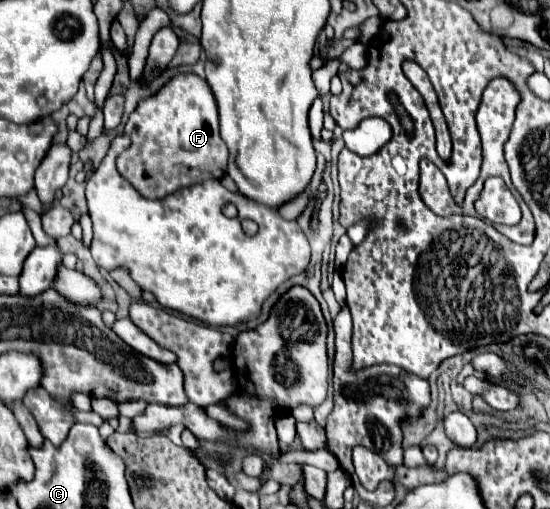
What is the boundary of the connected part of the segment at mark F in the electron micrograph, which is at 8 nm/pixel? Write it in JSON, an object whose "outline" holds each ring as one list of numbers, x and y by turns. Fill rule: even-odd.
{"outline":[[194,72,172,76,156,94,140,100,124,130,132,144,116,164,146,198,164,198,172,190,226,174,228,148,218,128,218,104,208,82]]}

